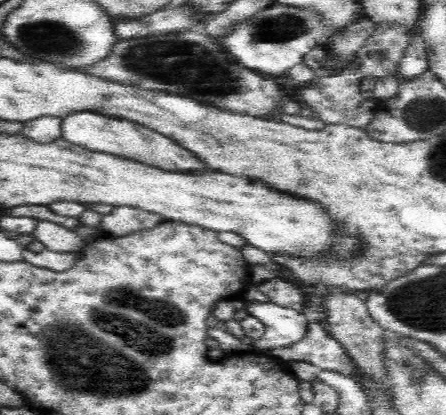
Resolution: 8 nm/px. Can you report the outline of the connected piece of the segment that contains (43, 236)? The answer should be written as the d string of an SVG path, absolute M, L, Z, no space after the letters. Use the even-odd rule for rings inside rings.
M37 220L34 231L36 240L44 244L47 249L55 252L78 252L86 242L75 234L74 229L69 229L59 222L51 220Z

